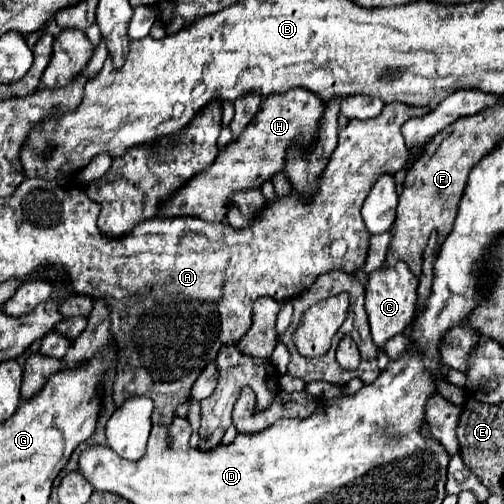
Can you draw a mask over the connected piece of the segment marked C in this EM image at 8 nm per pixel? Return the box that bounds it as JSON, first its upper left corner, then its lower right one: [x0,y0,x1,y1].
[366,262,418,346]

